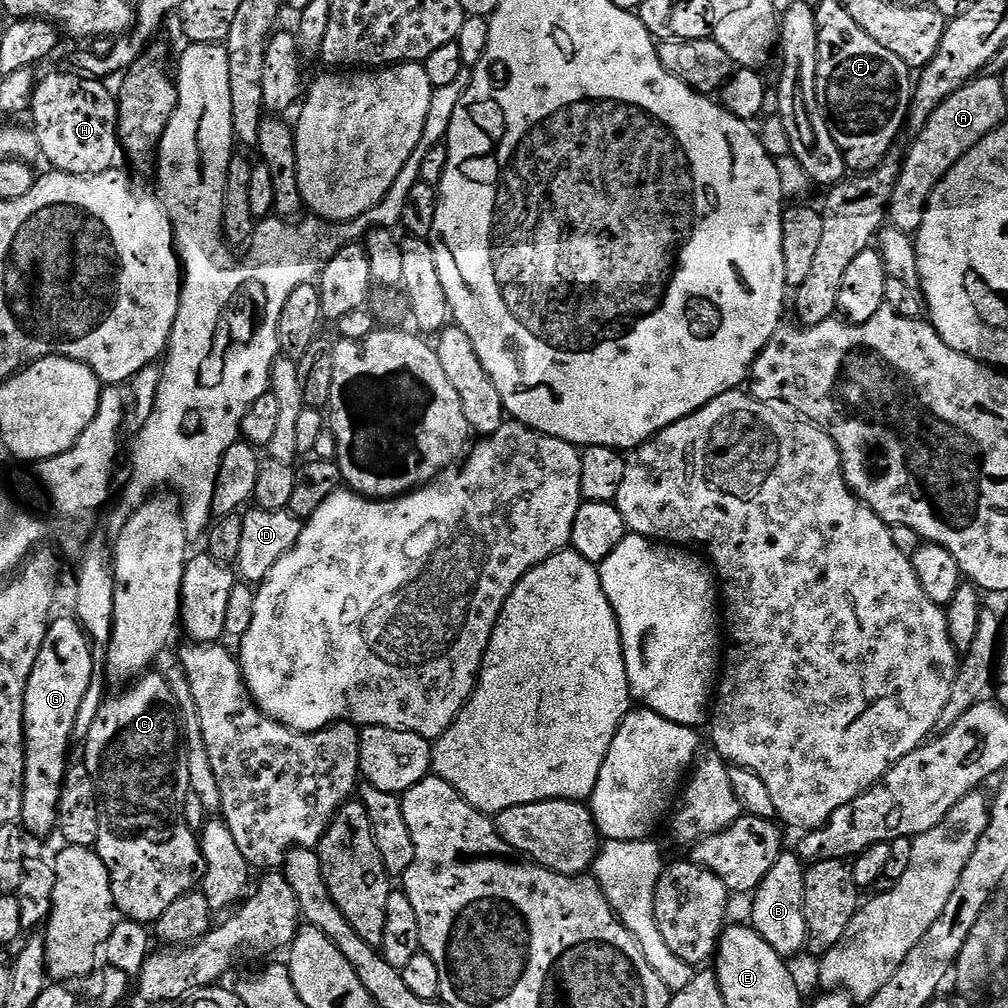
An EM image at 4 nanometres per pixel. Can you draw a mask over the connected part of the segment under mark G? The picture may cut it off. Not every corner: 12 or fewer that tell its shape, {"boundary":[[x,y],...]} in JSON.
{"boundary":[[78,619],[48,625],[24,695],[19,819],[53,835],[91,680]]}

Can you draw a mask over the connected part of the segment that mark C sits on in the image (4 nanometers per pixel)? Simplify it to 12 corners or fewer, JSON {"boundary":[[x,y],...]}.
{"boundary":[[152,670],[82,741],[115,911],[203,881],[176,700]]}

